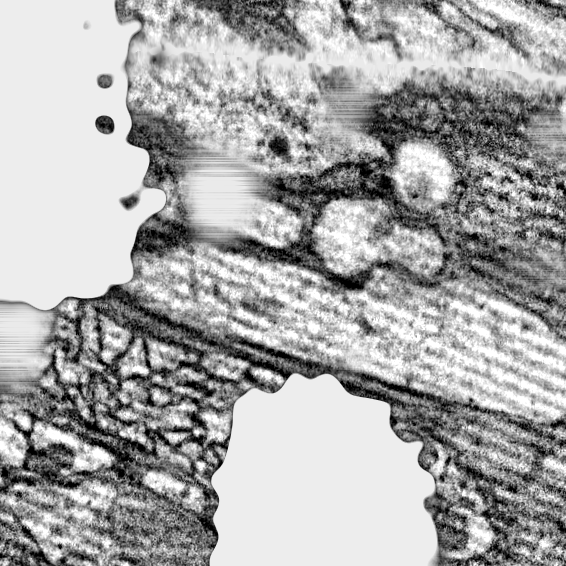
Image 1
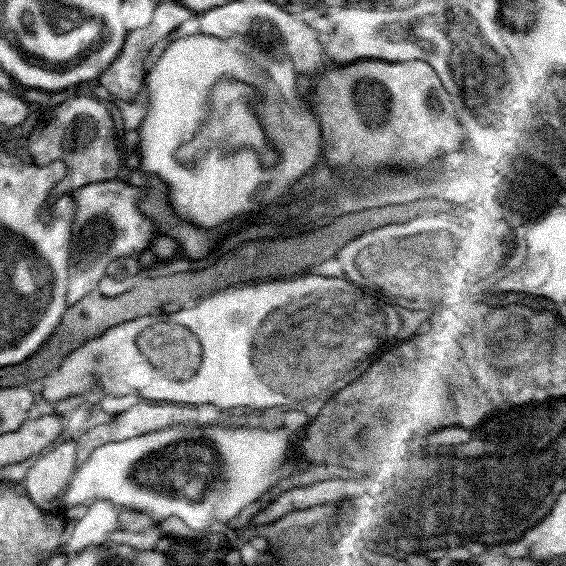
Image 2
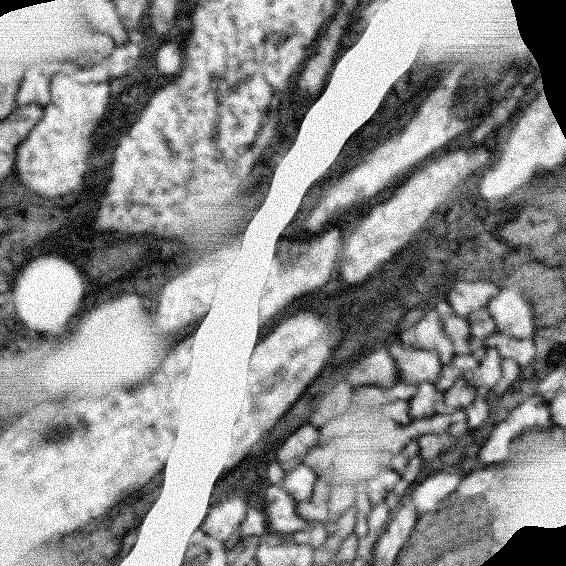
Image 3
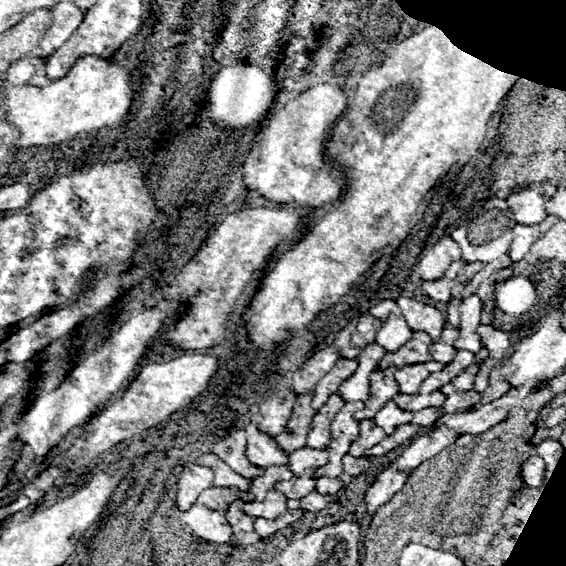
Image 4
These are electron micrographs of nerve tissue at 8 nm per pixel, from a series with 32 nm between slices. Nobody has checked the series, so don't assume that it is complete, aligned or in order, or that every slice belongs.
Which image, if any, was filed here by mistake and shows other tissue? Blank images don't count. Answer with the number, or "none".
2

